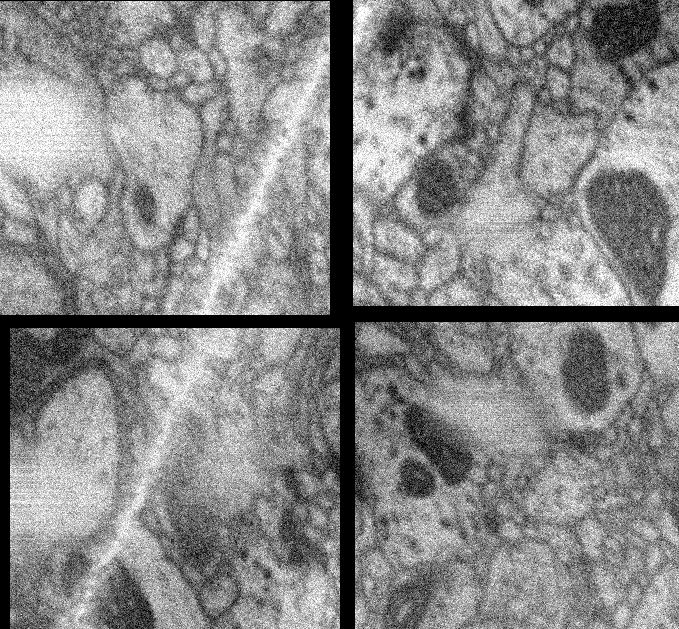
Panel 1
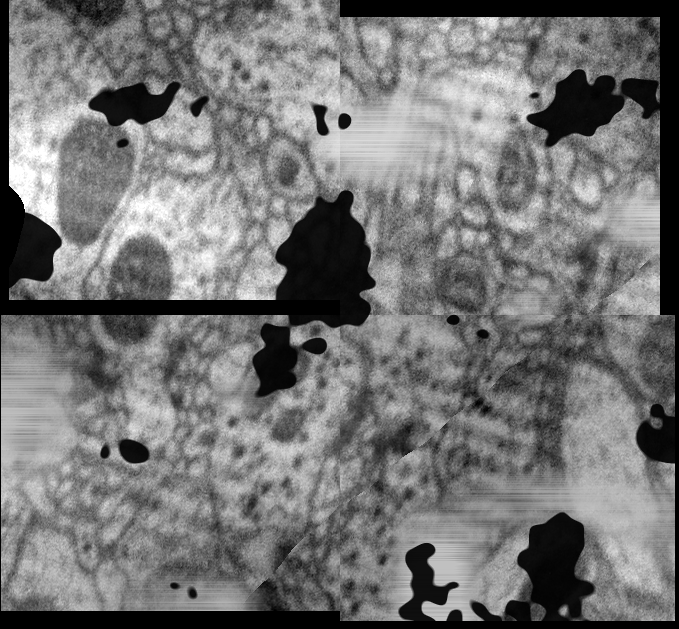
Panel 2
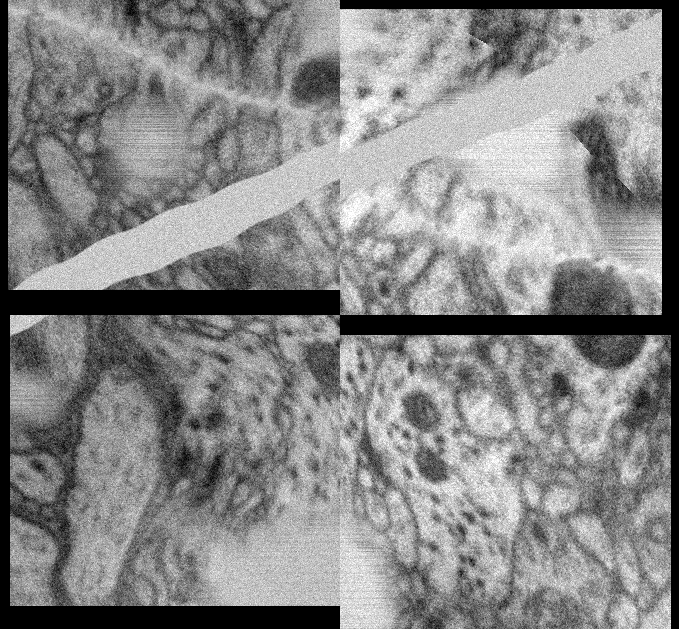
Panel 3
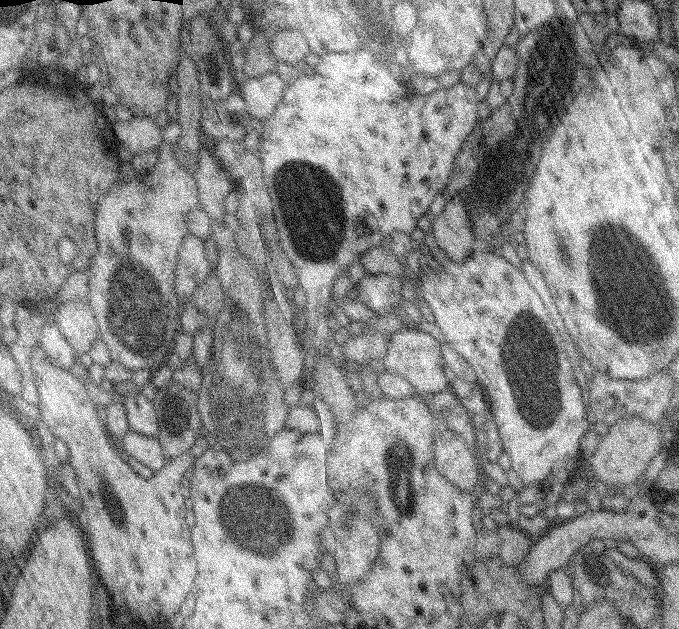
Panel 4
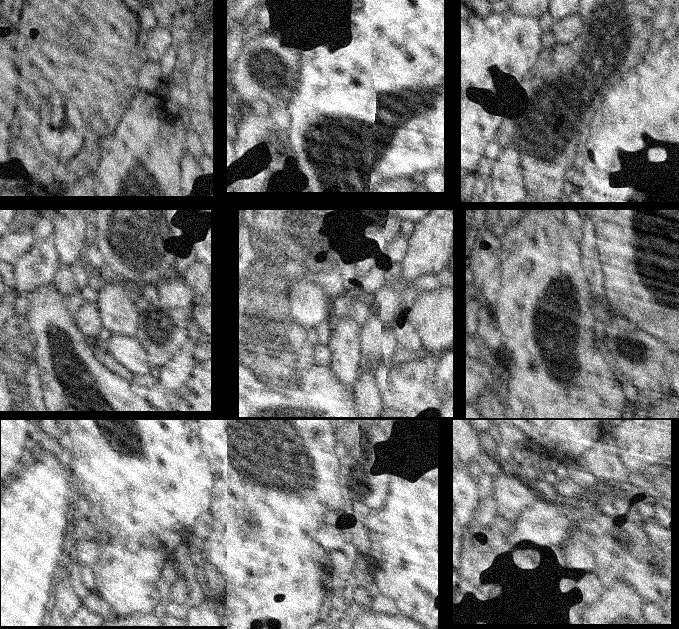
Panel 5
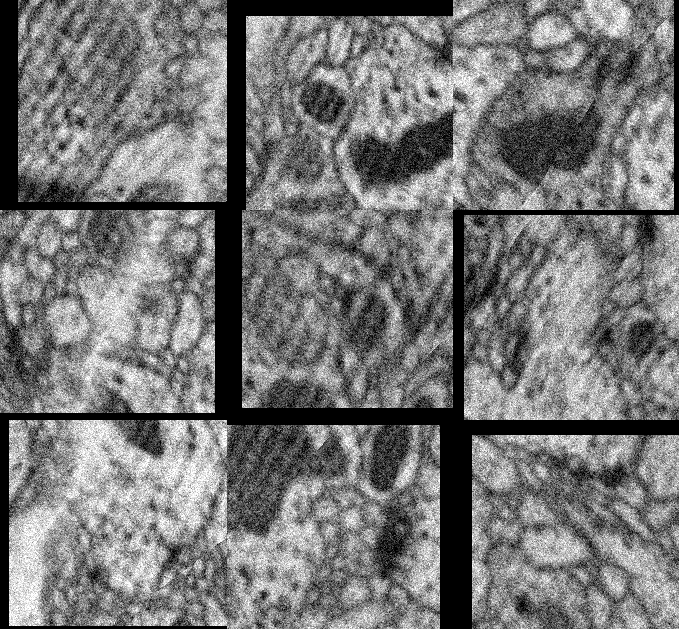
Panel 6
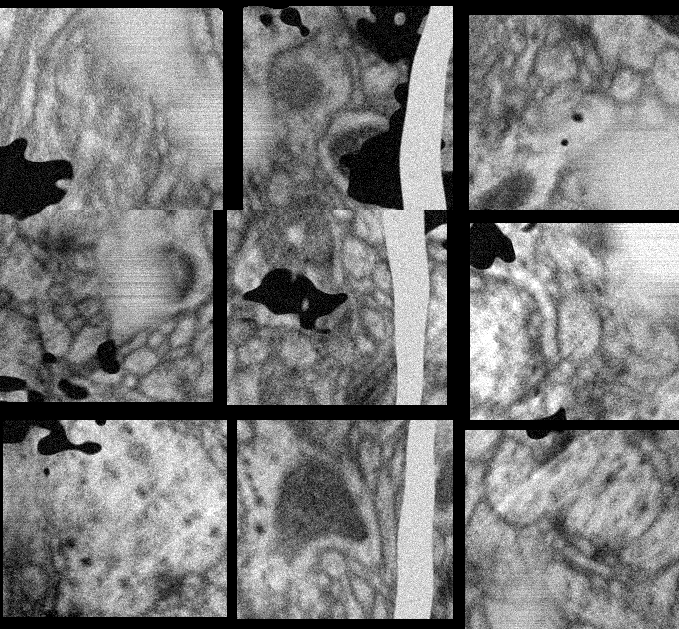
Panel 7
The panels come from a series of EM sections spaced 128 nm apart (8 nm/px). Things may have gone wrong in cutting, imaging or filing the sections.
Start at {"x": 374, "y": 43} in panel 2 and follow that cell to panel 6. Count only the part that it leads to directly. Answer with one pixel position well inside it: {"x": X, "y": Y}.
{"x": 340, "y": 35}

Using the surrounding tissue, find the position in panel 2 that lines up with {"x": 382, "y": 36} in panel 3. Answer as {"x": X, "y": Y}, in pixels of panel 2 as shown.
{"x": 295, "y": 50}

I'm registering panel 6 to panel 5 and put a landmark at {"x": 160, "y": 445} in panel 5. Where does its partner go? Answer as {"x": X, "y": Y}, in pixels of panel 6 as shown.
{"x": 170, "y": 428}

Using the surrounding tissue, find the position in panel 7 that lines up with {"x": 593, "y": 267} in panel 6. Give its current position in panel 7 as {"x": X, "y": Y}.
{"x": 639, "y": 358}

